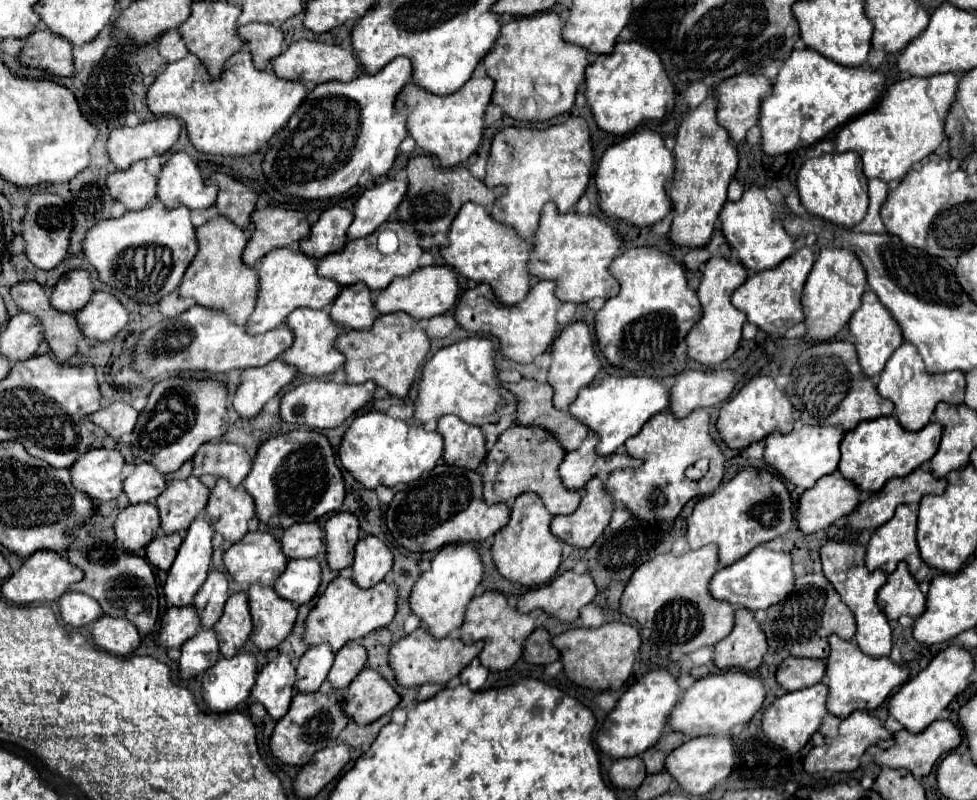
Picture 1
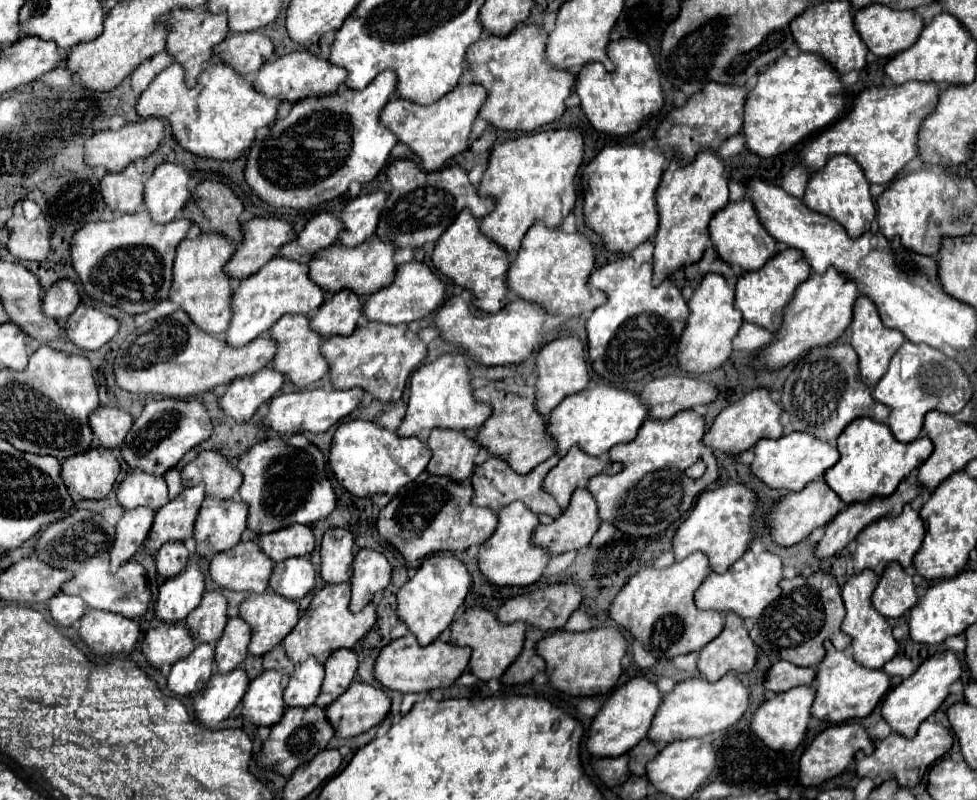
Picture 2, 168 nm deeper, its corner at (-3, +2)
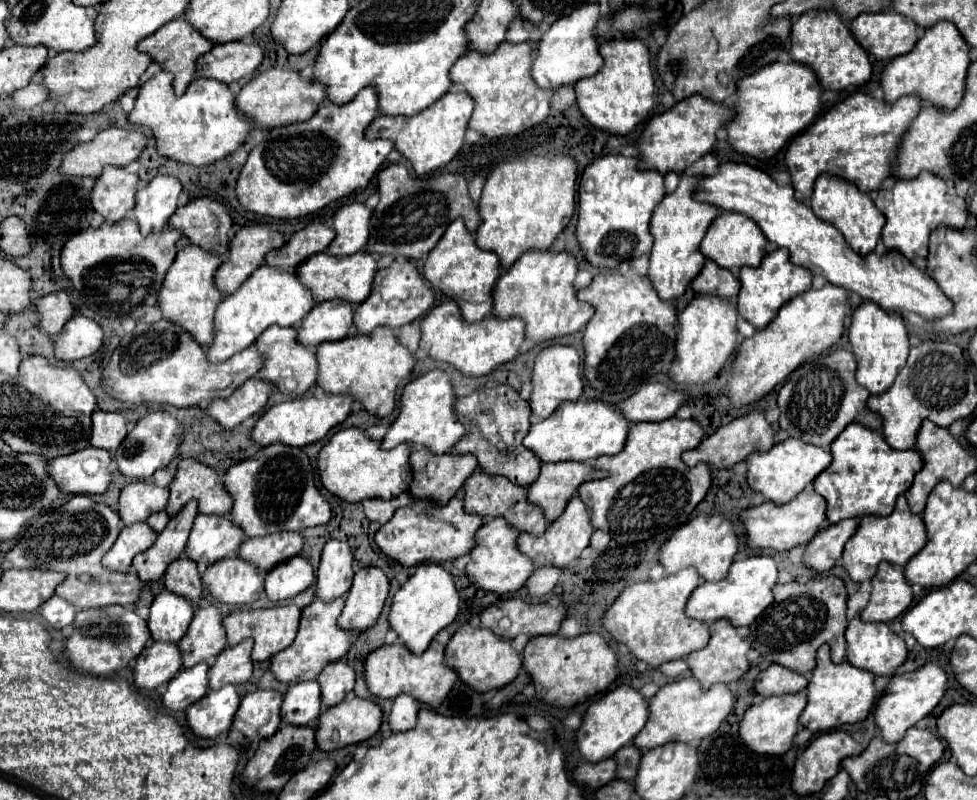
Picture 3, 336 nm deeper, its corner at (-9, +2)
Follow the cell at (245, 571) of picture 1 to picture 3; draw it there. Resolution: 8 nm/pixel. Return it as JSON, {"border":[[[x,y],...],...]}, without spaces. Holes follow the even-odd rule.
{"border":[[[224,558],[210,564],[202,574],[208,592],[222,604],[246,606],[264,592],[264,576],[258,568],[240,558]]]}

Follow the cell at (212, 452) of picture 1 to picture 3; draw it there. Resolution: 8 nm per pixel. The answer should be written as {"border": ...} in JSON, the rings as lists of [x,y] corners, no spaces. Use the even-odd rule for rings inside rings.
{"border":[[[192,458],[178,462],[168,490],[168,516],[178,514],[190,500],[198,502],[198,514],[228,514],[232,510],[232,498],[226,494],[220,476]]]}

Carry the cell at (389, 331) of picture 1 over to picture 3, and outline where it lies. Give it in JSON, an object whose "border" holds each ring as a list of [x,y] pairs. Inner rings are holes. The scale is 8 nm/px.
{"border":[[[376,328],[370,334],[356,334],[338,342],[324,342],[316,350],[316,384],[326,394],[348,394],[376,418],[388,416],[396,406],[396,388],[414,368],[412,354],[396,342],[392,328]]]}

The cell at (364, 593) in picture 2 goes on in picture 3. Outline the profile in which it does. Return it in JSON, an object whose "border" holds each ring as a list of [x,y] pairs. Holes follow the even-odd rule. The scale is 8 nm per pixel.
{"border":[[[362,568],[356,572],[338,626],[350,632],[366,632],[372,628],[384,608],[388,588],[388,578],[380,568]]]}

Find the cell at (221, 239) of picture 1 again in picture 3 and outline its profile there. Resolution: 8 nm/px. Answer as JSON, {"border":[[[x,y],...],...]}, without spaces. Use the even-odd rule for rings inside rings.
{"border":[[[190,244],[178,250],[172,266],[168,268],[168,274],[164,276],[164,286],[160,288],[158,308],[162,312],[162,318],[180,324],[180,328],[188,330],[188,334],[192,334],[192,338],[196,338],[196,342],[204,348],[212,344],[214,312],[222,302],[222,294],[214,286],[214,272],[218,270],[220,262],[222,260],[216,254],[204,252],[202,248]]]}

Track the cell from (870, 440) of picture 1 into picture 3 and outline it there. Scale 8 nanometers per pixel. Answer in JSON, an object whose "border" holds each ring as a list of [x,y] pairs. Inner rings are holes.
{"border":[[[850,424],[836,442],[832,442],[832,466],[814,480],[814,490],[826,500],[826,520],[830,524],[844,518],[862,518],[866,514],[888,516],[894,510],[896,498],[912,486],[912,478],[922,468],[922,458],[916,450],[894,450],[886,444],[884,436],[878,438],[878,434],[880,432],[862,424]]]}

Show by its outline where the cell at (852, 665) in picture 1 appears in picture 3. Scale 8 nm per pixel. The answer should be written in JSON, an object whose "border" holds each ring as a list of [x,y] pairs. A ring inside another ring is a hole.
{"border":[[[824,644],[816,654],[816,668],[812,670],[812,678],[806,686],[806,698],[808,704],[800,716],[800,724],[810,732],[826,732],[844,724],[856,724],[866,720],[870,708],[874,706],[874,676],[848,662],[834,664],[830,660],[830,648]]]}

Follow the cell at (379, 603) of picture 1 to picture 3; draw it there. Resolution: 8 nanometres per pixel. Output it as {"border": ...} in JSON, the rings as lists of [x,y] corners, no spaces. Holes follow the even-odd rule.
{"border":[[[344,598],[342,600],[334,600],[334,602],[320,602],[314,600],[312,604],[308,604],[302,610],[302,618],[300,618],[300,630],[296,640],[292,642],[292,646],[288,646],[288,650],[282,650],[280,654],[274,654],[270,658],[270,670],[276,676],[276,680],[284,682],[284,684],[296,684],[296,682],[304,682],[304,680],[316,680],[316,674],[330,662],[342,658],[350,644],[352,644],[352,632],[340,630],[336,626],[336,620],[342,612],[344,606]]]}

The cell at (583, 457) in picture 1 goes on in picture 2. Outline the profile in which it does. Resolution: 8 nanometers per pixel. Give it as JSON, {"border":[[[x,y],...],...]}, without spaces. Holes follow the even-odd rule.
{"border":[[[572,446],[566,456],[548,472],[544,488],[556,498],[562,510],[568,506],[578,484],[604,471],[610,464],[609,457],[592,457],[582,452],[578,446]]]}

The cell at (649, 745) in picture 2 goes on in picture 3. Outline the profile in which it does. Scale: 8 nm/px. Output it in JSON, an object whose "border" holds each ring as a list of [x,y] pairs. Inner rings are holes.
{"border":[[[624,746],[620,748],[620,754],[616,754],[616,762],[618,762],[618,768],[616,768],[616,778],[618,780],[634,780],[636,776],[636,770],[638,770],[638,764],[640,764],[640,750],[634,748],[634,746]]]}

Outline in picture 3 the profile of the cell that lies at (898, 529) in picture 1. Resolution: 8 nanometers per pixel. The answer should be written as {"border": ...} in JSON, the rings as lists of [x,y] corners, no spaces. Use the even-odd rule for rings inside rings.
{"border":[[[898,496],[894,512],[890,516],[884,518],[876,518],[876,516],[864,516],[858,522],[856,532],[852,534],[850,542],[844,546],[844,568],[848,572],[848,576],[854,582],[864,582],[870,580],[876,574],[876,568],[882,560],[896,564],[896,566],[904,566],[914,554],[918,554],[926,544],[926,528],[922,522],[920,514],[912,514],[908,508],[908,502],[904,496]]]}

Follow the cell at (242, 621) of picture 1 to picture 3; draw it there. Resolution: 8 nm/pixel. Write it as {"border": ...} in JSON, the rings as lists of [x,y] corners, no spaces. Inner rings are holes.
{"border":[[[244,640],[238,646],[230,646],[222,650],[214,666],[210,666],[208,670],[210,690],[220,690],[220,686],[228,682],[244,684],[252,678],[252,660],[250,660],[252,644],[254,644],[252,640]]]}

